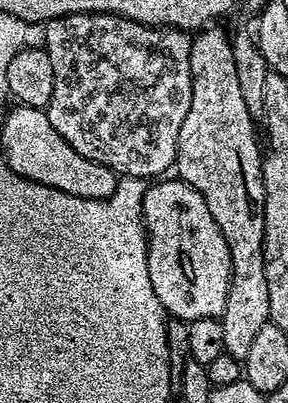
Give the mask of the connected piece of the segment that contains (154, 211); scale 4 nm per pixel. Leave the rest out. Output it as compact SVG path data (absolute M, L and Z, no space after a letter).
M161 178L150 183L141 207L145 219L145 239L149 241L147 270L151 274L155 298L159 298L170 317L178 320L188 322L195 318L220 318L227 306L227 290L233 277L233 263L227 250L227 242L215 218L211 218L211 210L207 210L203 194L199 194L199 190L195 190L180 178L169 179Z

